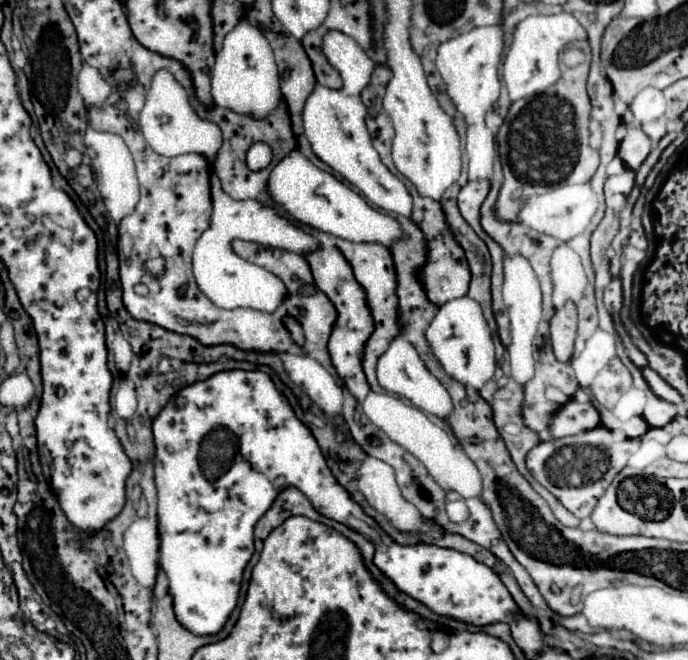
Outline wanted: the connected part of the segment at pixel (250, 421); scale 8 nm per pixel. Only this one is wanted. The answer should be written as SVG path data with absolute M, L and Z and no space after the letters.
M225 370L225 372L217 372L213 376L209 376L207 380L199 380L191 386L181 388L175 396L171 396L171 400L165 404L165 408L159 412L159 416L153 420L153 436L155 436L155 486L157 486L157 518L159 518L159 538L161 538L161 546L159 546L159 564L163 568L163 572L169 578L169 594L173 598L173 610L175 610L175 618L177 622L191 634L195 636L211 636L217 634L229 614L235 610L237 606L237 596L239 596L239 588L241 588L241 578L243 578L243 570L247 566L247 562L251 560L253 552L255 552L255 544L253 544L253 528L257 524L257 520L271 508L273 500L279 494L279 488L275 486L277 478L285 478L287 486L297 486L315 506L315 510L331 520L339 520L355 530L361 530L361 522L363 516L367 516L363 512L363 508L349 496L349 492L335 480L333 472L329 470L321 448L317 444L317 440L313 438L311 430L295 416L293 408L289 406L287 398L275 388L273 380L269 378L269 374L261 372L261 370L253 370L253 372L245 372L245 370Z

